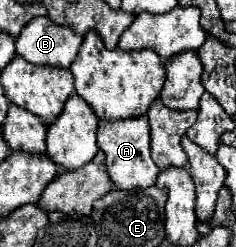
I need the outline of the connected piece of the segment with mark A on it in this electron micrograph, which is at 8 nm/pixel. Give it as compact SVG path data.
M148 117L124 119L124 121L100 121L98 127L98 147L106 155L106 171L114 189L128 191L128 189L144 189L156 183L160 169L150 159L150 125Z

